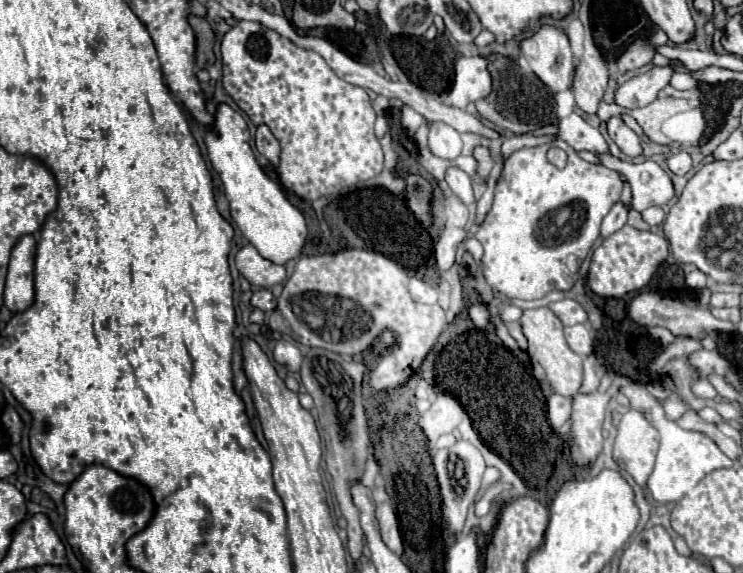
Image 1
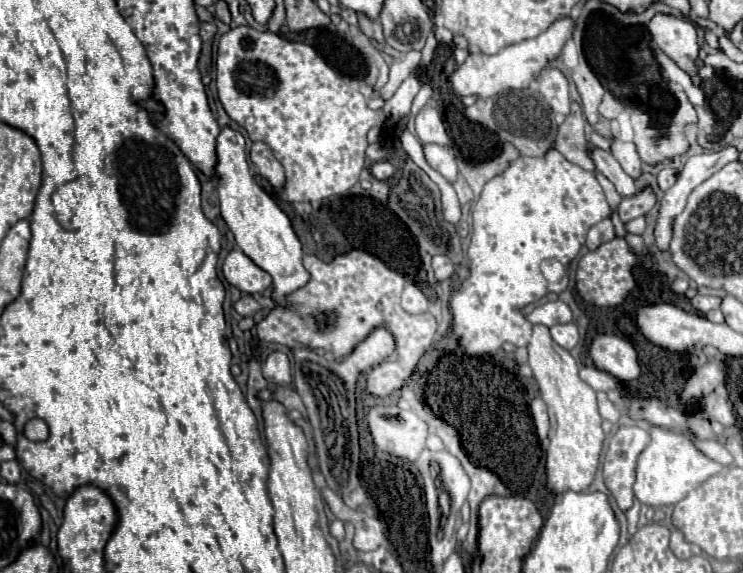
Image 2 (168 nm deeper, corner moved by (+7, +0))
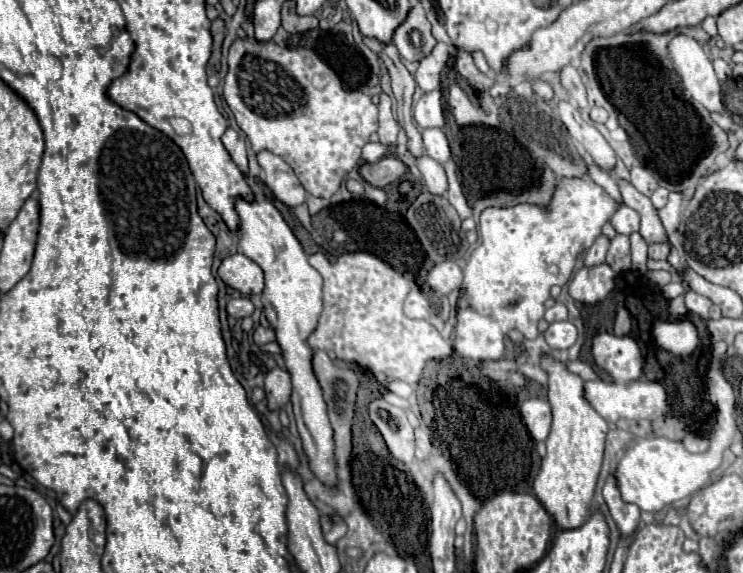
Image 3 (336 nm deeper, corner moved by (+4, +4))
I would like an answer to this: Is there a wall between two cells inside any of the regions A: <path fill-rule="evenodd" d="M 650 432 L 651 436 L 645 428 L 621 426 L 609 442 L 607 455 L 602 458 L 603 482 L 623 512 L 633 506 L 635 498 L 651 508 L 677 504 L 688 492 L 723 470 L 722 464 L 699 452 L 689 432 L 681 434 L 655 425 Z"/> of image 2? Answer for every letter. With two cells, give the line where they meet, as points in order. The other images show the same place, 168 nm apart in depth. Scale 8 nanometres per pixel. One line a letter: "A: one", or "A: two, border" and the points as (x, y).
A: two, border (651, 436), (647, 445), (638, 454), (634, 467), (634, 482), (632, 484), (634, 498)

